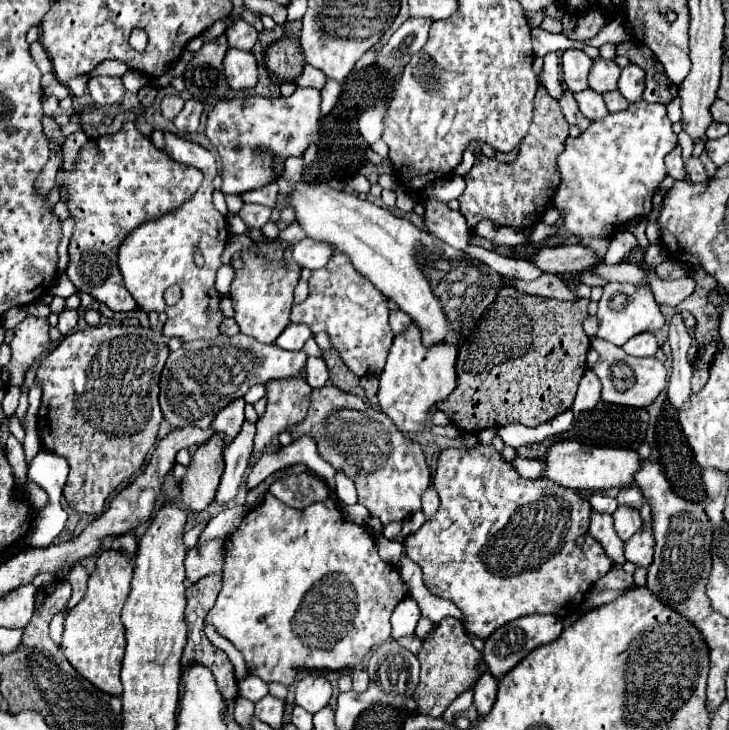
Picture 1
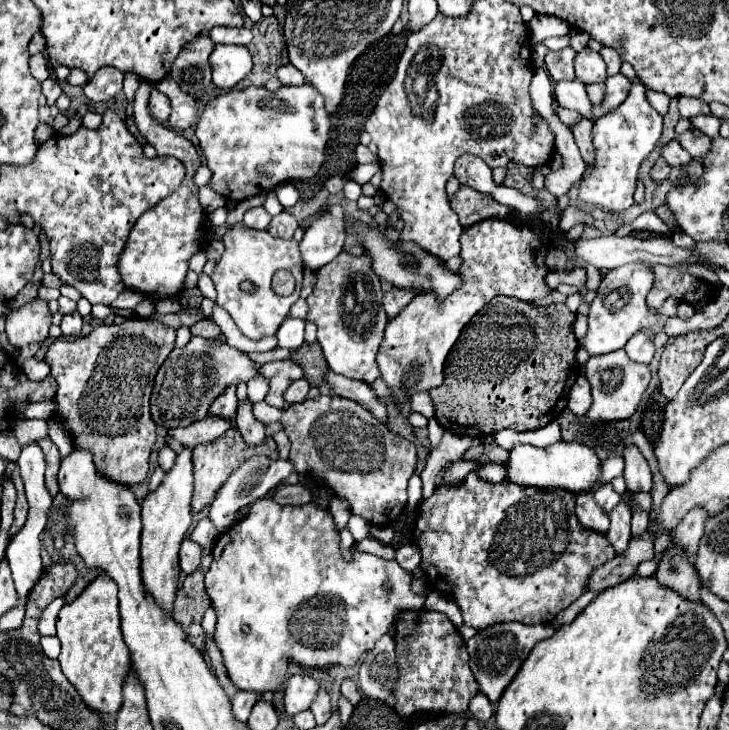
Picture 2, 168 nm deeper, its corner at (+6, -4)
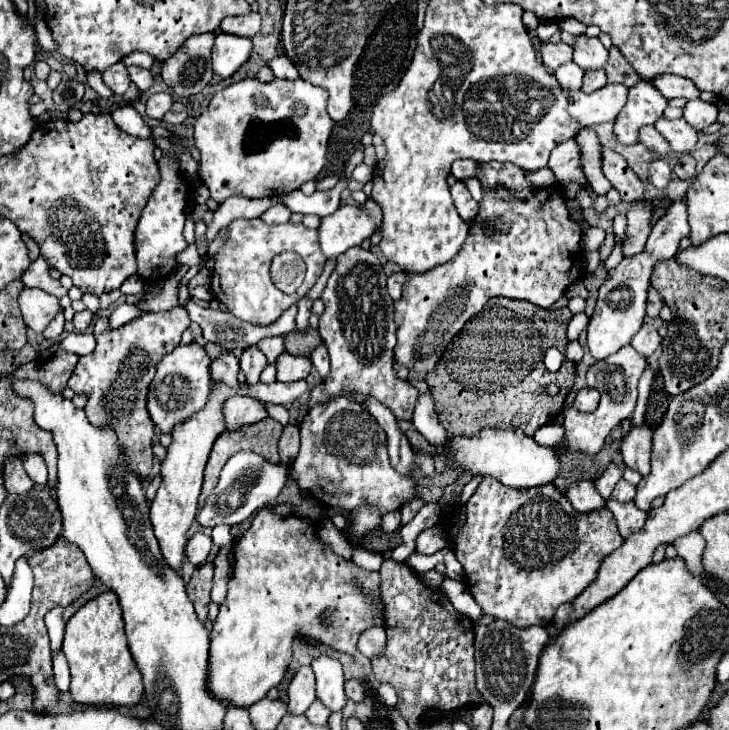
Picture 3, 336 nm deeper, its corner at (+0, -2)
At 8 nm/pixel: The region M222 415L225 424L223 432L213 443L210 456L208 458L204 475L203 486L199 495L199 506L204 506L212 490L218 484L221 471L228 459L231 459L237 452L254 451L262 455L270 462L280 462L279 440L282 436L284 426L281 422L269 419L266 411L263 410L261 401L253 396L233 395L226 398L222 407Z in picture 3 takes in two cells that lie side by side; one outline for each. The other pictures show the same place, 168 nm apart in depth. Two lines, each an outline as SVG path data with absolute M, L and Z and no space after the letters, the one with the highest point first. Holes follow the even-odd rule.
M233 395L226 398L222 407L225 432L239 430L243 425L267 419L261 401L253 396Z
M262 419L256 423L243 425L239 430L233 432L223 432L213 443L210 456L208 458L204 475L203 486L199 495L199 506L204 506L208 497L212 494L212 490L218 484L221 471L226 465L228 459L231 459L237 452L254 451L258 455L262 455L270 462L280 462L279 440L282 436L284 426L281 422L275 422L274 419Z

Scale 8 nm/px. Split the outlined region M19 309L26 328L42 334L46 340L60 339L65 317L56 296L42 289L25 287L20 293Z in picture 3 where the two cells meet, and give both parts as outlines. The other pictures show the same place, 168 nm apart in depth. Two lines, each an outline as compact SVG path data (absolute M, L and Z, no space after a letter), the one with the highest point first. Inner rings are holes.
M25 287L20 293L19 309L26 328L41 334L61 309L60 301L42 289Z
M60 310L56 317L54 317L54 320L50 322L50 325L48 325L47 329L41 333L43 338L46 340L49 339L50 341L60 339L60 335L62 335L62 332L64 332L64 318L63 311Z

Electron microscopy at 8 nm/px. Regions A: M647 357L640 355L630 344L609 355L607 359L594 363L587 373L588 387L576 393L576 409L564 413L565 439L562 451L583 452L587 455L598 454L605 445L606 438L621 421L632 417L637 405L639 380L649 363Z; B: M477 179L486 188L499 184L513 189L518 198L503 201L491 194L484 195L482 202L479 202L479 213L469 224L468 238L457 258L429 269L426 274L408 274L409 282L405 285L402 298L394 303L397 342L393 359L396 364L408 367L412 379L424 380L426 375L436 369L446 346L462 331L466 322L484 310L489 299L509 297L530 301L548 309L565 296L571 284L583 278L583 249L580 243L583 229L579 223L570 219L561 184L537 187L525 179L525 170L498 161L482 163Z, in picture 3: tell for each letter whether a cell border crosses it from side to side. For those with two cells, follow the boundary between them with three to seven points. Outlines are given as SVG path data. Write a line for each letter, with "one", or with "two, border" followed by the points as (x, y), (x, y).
A: two, border (588, 386), (591, 386), (599, 393), (597, 406), (589, 412), (576, 408)
B: one

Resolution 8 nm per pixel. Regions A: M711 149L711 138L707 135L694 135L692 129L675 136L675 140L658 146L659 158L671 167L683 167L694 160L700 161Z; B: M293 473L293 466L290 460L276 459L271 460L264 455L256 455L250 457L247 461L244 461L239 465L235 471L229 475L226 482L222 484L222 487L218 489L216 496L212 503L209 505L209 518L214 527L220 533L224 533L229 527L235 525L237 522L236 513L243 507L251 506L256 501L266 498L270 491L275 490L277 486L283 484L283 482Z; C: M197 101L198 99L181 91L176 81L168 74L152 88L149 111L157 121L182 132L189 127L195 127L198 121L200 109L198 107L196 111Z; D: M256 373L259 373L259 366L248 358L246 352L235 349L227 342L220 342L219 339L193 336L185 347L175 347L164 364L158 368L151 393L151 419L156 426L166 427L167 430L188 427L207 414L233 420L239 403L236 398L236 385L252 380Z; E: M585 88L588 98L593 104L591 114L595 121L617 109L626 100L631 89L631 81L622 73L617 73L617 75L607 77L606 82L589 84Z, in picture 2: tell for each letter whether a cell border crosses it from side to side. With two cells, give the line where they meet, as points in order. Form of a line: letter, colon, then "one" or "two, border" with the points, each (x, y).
A: two, border (675, 139), (685, 150), (693, 160)
B: one
C: two, border (154, 88), (161, 92), (170, 102), (170, 112), (166, 122)
D: two, border (235, 385), (231, 383), (209, 405), (207, 408), (208, 413)
E: two, border (605, 82), (602, 99), (598, 103), (593, 104)

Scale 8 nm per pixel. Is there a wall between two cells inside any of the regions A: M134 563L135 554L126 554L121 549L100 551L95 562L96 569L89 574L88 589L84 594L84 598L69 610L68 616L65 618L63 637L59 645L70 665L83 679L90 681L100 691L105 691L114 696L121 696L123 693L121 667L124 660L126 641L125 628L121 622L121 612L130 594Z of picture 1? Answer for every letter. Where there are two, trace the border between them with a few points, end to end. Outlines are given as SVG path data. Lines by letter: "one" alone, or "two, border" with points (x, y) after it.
A: one

